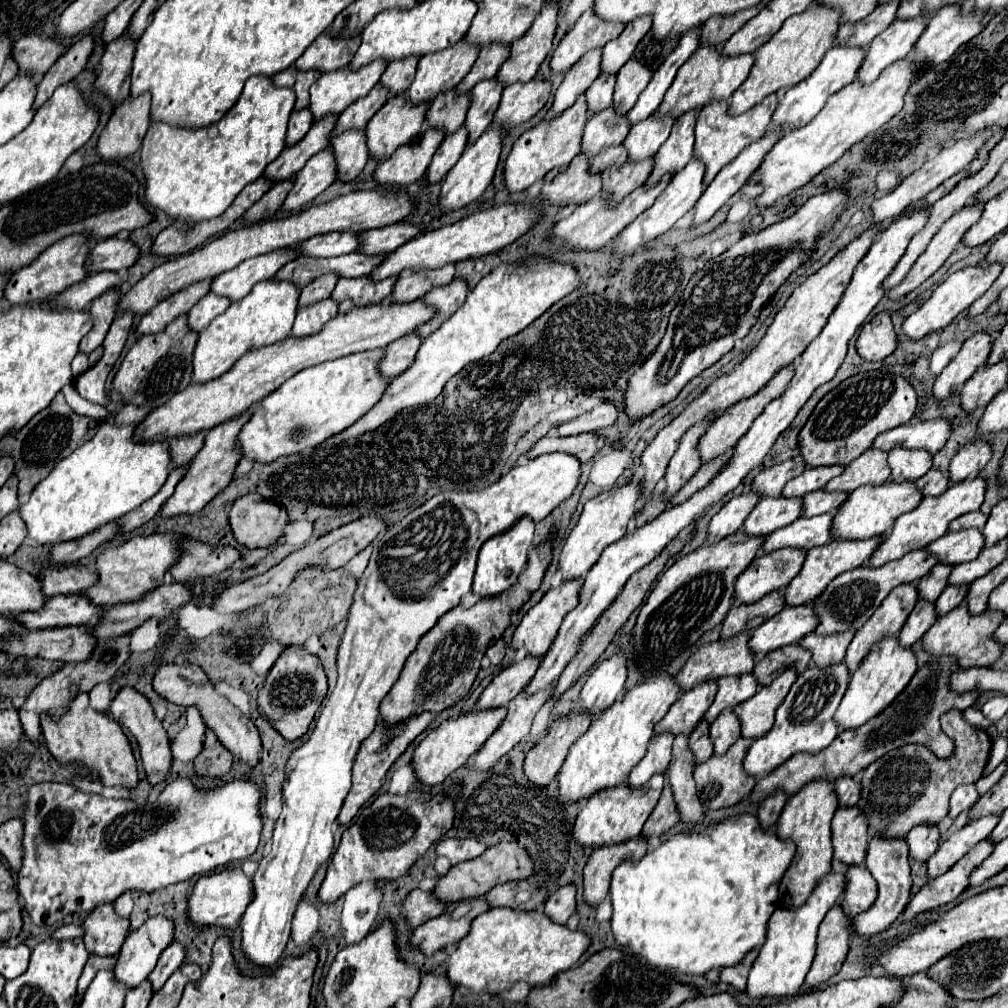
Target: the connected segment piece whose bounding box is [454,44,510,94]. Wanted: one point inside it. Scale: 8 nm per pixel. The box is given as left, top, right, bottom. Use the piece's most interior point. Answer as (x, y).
(489, 60)

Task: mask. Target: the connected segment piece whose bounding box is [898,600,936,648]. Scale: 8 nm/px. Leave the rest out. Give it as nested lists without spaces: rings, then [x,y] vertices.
[[[918,600],[914,610],[910,612],[906,624],[902,626],[900,634],[898,634],[898,642],[902,648],[910,648],[914,642],[918,642],[924,632],[936,622],[936,614],[934,614],[934,604],[932,602],[924,602]]]

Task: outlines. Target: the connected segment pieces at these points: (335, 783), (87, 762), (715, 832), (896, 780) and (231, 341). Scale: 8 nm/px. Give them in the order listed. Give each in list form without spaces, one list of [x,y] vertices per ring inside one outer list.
[[[566,452],[542,454],[530,460],[526,466],[514,466],[506,476],[502,476],[496,484],[488,486],[486,490],[436,494],[434,498],[412,510],[398,524],[392,524],[386,530],[384,540],[374,546],[368,568],[358,578],[358,588],[354,592],[354,602],[348,612],[346,630],[338,648],[338,684],[334,692],[326,698],[308,742],[296,748],[286,760],[286,768],[290,768],[290,772],[282,788],[284,808],[274,826],[272,850],[268,856],[260,860],[260,866],[252,878],[254,898],[242,916],[242,952],[248,962],[256,966],[274,966],[280,960],[290,940],[290,924],[296,906],[302,900],[316,870],[332,854],[332,826],[350,790],[352,762],[358,752],[356,748],[360,748],[362,740],[372,734],[378,720],[378,706],[398,680],[400,670],[406,658],[414,652],[420,636],[426,634],[438,622],[440,616],[456,608],[460,604],[462,594],[468,594],[472,590],[472,578],[480,546],[488,538],[508,530],[524,514],[530,516],[534,522],[542,520],[558,504],[572,496],[578,482],[580,460],[576,456],[570,456]]]
[[[78,694],[70,704],[70,710],[60,720],[42,716],[42,734],[50,754],[60,764],[82,764],[104,786],[122,786],[126,790],[134,790],[138,786],[138,770],[130,740],[118,722],[90,708],[88,694]]]
[[[756,816],[728,818],[714,828],[694,828],[672,836],[638,862],[622,862],[610,882],[612,934],[620,948],[640,954],[650,966],[688,976],[738,964],[746,952],[762,946],[766,922],[776,908],[778,884],[794,856],[794,844],[782,842],[774,830],[762,830]]]
[[[960,710],[944,712],[940,724],[942,732],[954,742],[950,758],[938,758],[922,744],[908,744],[884,754],[862,770],[862,796],[858,806],[868,820],[870,832],[882,832],[886,838],[904,838],[918,824],[936,826],[948,814],[950,794],[960,784],[976,782],[982,776],[992,748],[986,730],[966,724]]]
[[[266,280],[266,282],[258,282],[246,298],[230,304],[230,308],[218,318],[214,318],[210,326],[202,330],[198,336],[194,348],[194,360],[192,360],[194,366],[192,380],[198,384],[216,380],[222,374],[226,374],[246,352],[288,338],[296,316],[298,296],[300,292],[298,288],[294,288],[294,284]]]

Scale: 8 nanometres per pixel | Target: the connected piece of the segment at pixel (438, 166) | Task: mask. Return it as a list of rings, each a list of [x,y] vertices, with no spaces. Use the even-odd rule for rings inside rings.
[[[462,126],[458,132],[450,134],[442,140],[442,144],[438,146],[438,150],[426,170],[426,180],[430,184],[442,182],[442,178],[448,174],[448,170],[458,162],[464,148],[466,148],[466,128]]]

